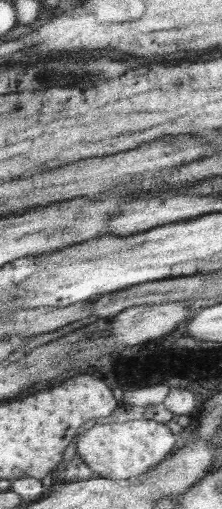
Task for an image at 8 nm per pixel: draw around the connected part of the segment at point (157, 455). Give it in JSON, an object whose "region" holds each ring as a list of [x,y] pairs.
{"region":[[[147,419],[93,425],[76,440],[75,454],[81,456],[90,470],[105,479],[129,479],[143,475],[169,456],[176,438],[164,424]]]}

